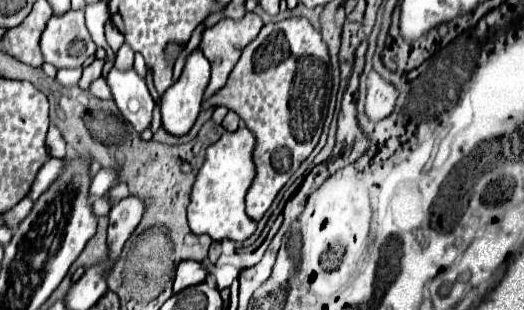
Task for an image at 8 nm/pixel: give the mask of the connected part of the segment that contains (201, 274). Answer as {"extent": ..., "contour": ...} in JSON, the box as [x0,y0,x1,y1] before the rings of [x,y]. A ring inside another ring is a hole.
{"extent":[174,262,208,292],"contour":[[[180,262],[176,268],[176,278],[174,278],[174,292],[180,292],[188,286],[202,284],[208,276],[208,268],[204,262]]]}

